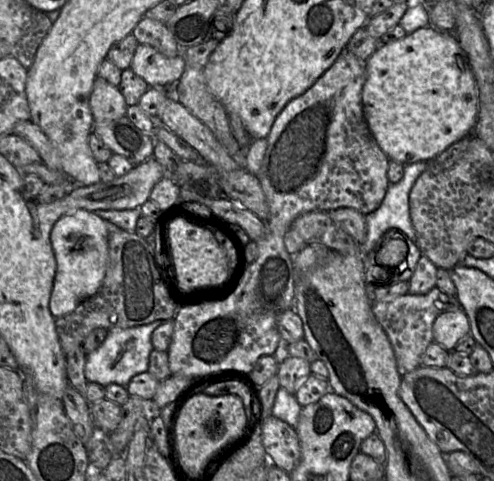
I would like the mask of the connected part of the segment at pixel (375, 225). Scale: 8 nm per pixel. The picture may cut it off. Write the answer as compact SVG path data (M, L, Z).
M417 162L404 166L404 177L396 184L390 184L386 192L385 198L382 204L374 212L366 215L367 223L367 235L364 243L361 245L362 254L369 257L369 254L373 252L374 262L377 267L381 267L376 262L377 250L375 247L381 239L381 237L390 230L399 230L409 237L410 240L416 242L416 231L412 224L410 208L409 208L409 195L411 189L416 182L417 178L423 171L427 169L429 162Z

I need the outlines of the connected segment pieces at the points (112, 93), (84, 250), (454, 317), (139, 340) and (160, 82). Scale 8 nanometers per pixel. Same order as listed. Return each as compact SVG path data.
M96 76L89 99L94 123L108 123L125 116L127 104L117 86Z
M84 209L63 215L52 226L50 242L56 261L56 273L49 309L57 319L71 313L82 301L95 295L102 285L108 263L105 220L95 212Z
M449 310L440 314L433 325L434 342L447 351L456 346L470 334L470 323L463 310Z
M157 320L147 325L130 328L112 328L100 347L86 357L85 377L88 382L104 387L117 384L126 387L137 374L147 372L149 356L154 350L151 338L153 332L166 321Z
M139 43L135 49L130 68L151 87L176 84L186 68L182 53L167 57L150 45Z

